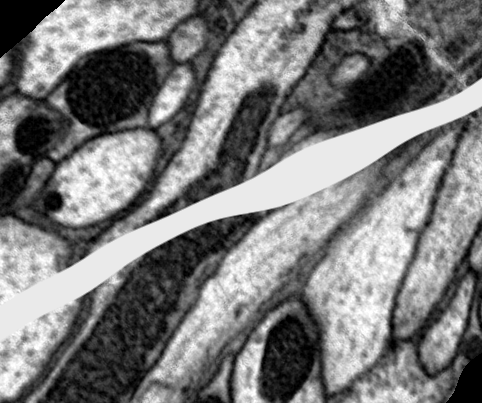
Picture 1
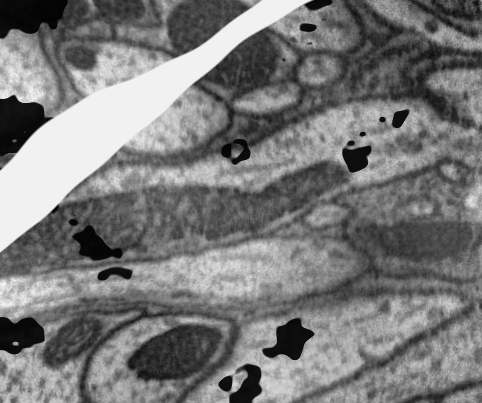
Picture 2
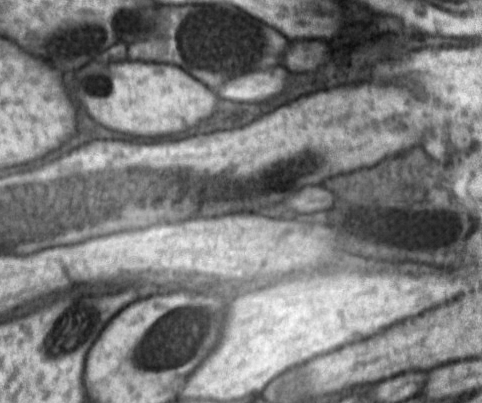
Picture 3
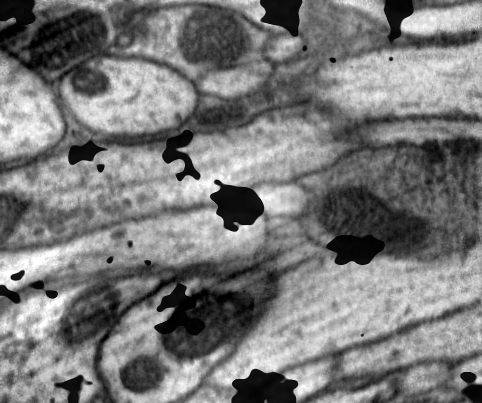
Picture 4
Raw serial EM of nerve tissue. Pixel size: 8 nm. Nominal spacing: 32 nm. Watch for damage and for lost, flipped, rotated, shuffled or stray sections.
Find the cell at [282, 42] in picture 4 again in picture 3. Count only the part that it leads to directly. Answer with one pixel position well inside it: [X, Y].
[302, 56]

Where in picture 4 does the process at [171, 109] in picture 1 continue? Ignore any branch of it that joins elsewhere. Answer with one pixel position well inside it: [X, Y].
[224, 83]

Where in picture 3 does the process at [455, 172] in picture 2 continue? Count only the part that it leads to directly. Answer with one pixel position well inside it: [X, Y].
[436, 147]

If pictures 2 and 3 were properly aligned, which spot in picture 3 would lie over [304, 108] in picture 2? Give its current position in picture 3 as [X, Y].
[294, 94]

